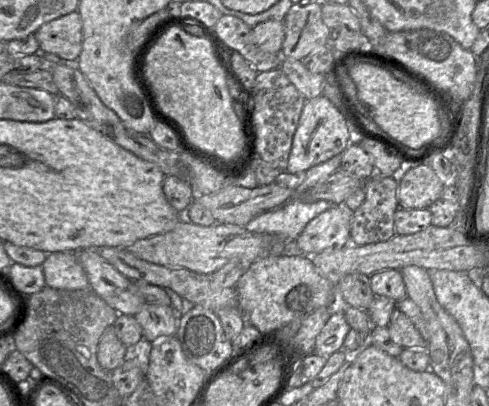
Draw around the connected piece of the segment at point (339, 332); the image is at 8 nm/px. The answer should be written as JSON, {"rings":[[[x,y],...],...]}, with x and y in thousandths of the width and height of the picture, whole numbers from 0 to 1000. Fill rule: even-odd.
{"rings":[[[693,751],[679,759],[671,791],[646,830],[644,872],[673,879],[683,867],[701,860],[703,835],[716,813],[716,803],[703,778],[701,756],[703,751]]]}

